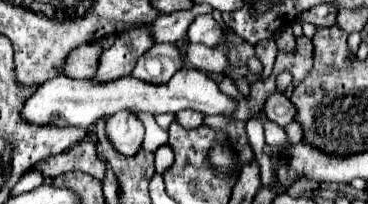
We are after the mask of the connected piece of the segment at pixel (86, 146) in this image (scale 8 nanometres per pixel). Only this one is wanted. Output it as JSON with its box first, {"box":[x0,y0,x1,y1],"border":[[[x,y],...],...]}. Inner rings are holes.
{"box":[32,140,106,182],"border":[[[88,140],[78,142],[76,146],[68,148],[66,152],[56,154],[54,158],[46,158],[46,162],[38,162],[32,166],[32,170],[38,170],[44,178],[60,176],[70,170],[80,170],[84,174],[98,178],[100,182],[104,182],[104,178],[106,178],[104,168],[106,166],[96,156],[96,146]]]}

